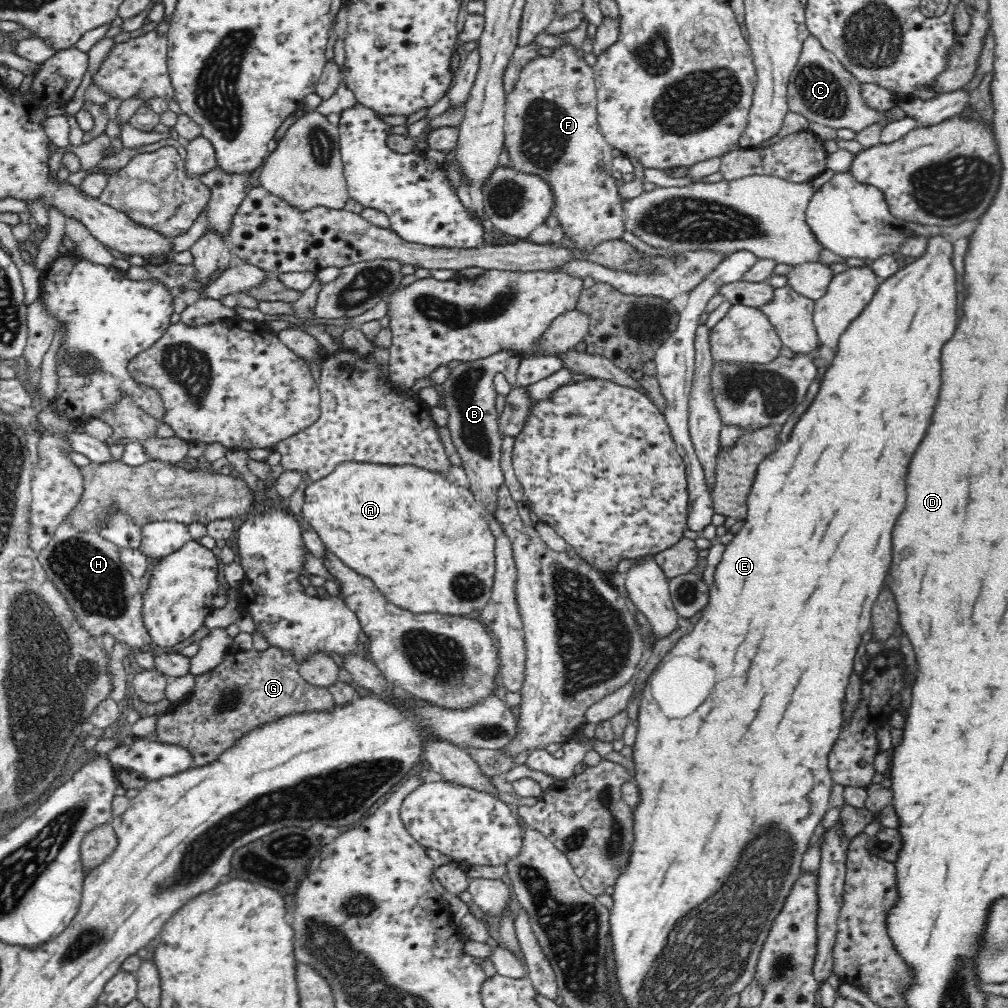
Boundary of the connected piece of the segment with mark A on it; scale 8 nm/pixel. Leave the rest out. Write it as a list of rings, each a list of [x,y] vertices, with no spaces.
[[[339,462],[334,470],[325,477],[312,481],[304,488],[304,505],[299,514],[308,522],[319,539],[326,544],[328,552],[332,552],[344,566],[352,568],[354,572],[370,578],[376,588],[384,594],[388,602],[394,602],[400,608],[412,611],[414,614],[420,612],[438,612],[447,615],[467,615],[474,608],[483,609],[484,602],[490,600],[493,578],[495,575],[495,538],[491,533],[483,515],[483,507],[475,499],[470,489],[456,486],[445,479],[445,474],[432,472],[418,466],[390,466],[370,464],[368,462]]]

